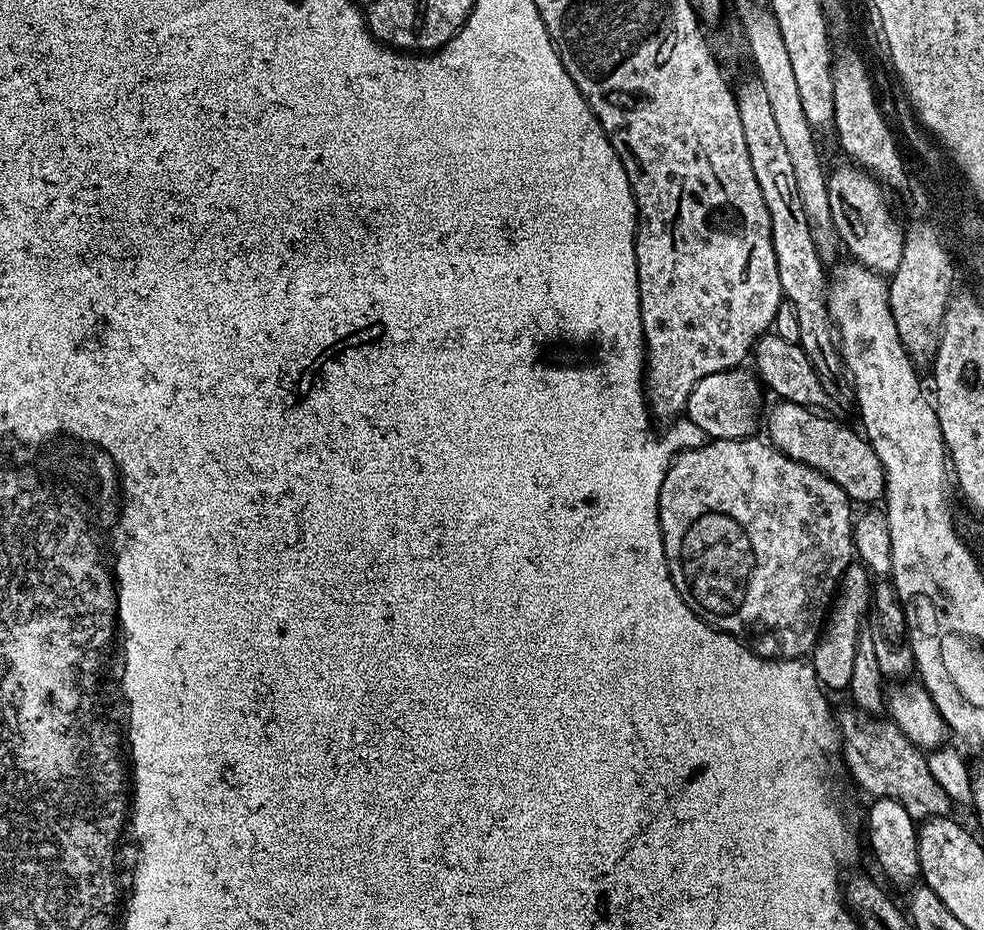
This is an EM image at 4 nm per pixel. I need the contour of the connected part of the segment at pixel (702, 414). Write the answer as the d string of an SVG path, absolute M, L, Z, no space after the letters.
M741 366L718 374L708 374L694 386L685 404L684 414L705 437L712 440L738 440L747 439L755 433L762 386L757 375L751 369L746 369Z

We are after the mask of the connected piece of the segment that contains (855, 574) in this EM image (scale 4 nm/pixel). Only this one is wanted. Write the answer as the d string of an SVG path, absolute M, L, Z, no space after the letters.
M852 566L844 573L844 579L834 597L834 607L829 611L826 627L816 641L816 647L810 653L810 662L816 676L825 689L847 689L851 682L851 671L854 667L855 643L858 642L860 625L865 623L870 612L870 572L864 566Z

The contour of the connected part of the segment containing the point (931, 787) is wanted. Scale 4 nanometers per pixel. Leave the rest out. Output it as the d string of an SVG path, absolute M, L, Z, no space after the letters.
M852 706L838 716L842 729L842 760L845 765L848 763L861 790L869 792L872 798L902 802L902 806L906 806L906 814L917 822L948 816L954 803L934 780L928 756L910 743L898 725L882 720Z

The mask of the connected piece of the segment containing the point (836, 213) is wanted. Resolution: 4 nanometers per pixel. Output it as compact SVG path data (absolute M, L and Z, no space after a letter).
M860 166L850 167L852 168L840 168L827 177L830 214L833 216L839 243L844 248L848 247L848 252L852 255L849 257L855 263L878 272L885 278L891 277L898 270L902 259L905 229L901 221L892 217L888 200L884 197L885 189L878 183L877 177Z

